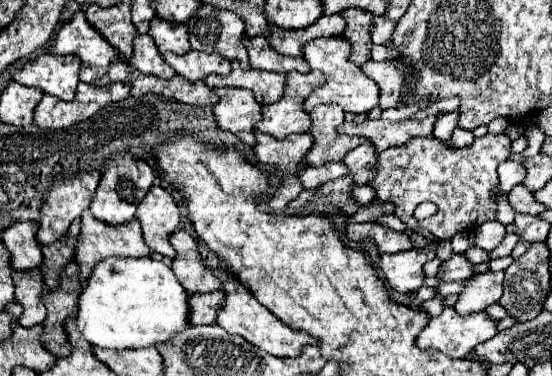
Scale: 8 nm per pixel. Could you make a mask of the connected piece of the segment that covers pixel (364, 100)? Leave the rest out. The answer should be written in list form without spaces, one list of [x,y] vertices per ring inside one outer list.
[[[328,37],[328,39],[314,39],[306,45],[304,49],[304,59],[310,63],[312,69],[320,69],[326,75],[326,83],[318,89],[314,89],[314,93],[306,99],[304,109],[312,111],[316,105],[320,103],[336,103],[342,105],[346,111],[350,113],[368,113],[370,109],[378,107],[380,101],[380,87],[376,85],[374,79],[370,79],[360,65],[356,65],[350,59],[352,53],[352,45],[348,39],[344,37]]]

